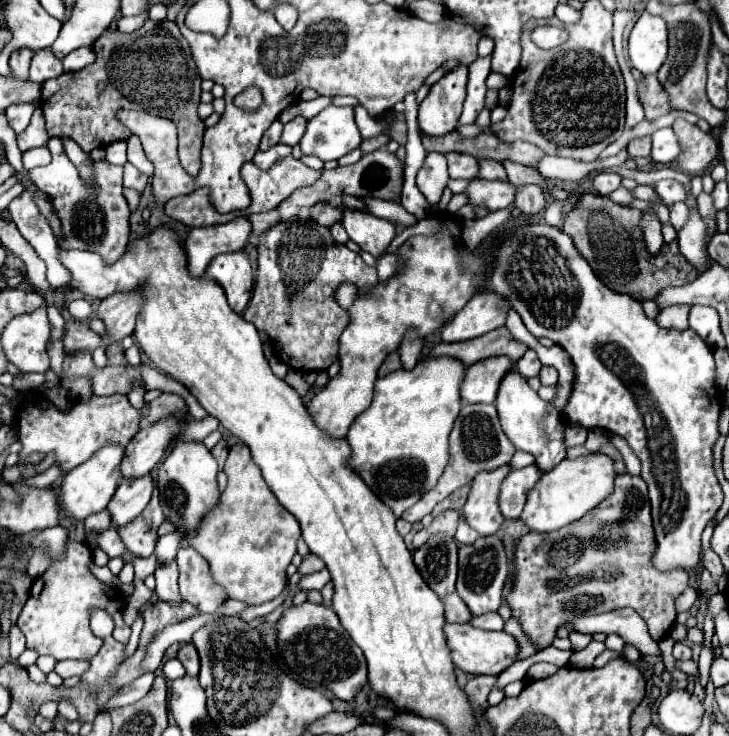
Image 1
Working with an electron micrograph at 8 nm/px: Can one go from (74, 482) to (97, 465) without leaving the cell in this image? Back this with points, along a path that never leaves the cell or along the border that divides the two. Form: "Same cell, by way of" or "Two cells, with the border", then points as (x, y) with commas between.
Same cell, by way of (88, 479)

